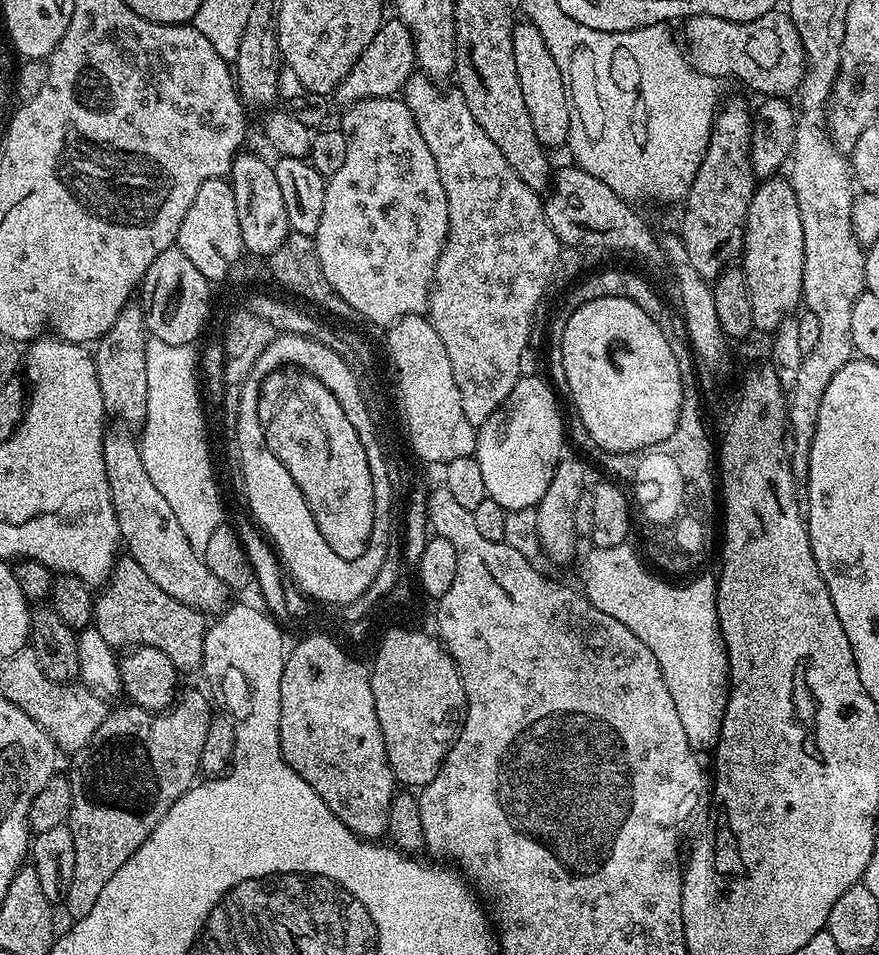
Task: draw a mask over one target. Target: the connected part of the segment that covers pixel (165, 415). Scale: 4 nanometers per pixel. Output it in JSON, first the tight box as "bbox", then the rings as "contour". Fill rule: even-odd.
{"bbox":[138,338,226,550],"contour":[[[155,338],[149,339],[146,346],[146,418],[142,425],[144,433],[139,434],[138,443],[142,466],[146,466],[146,474],[150,474],[150,482],[154,482],[154,487],[162,494],[162,498],[166,498],[170,510],[174,510],[183,532],[186,533],[186,542],[190,542],[192,548],[203,550],[206,546],[206,541],[214,535],[214,530],[218,530],[218,526],[225,523],[226,516],[224,516],[224,504],[220,501],[220,488],[216,485],[215,474],[212,473],[212,456],[208,453],[208,432],[204,429],[204,408],[200,405],[200,392],[196,389],[196,350],[190,344],[171,344]]]}

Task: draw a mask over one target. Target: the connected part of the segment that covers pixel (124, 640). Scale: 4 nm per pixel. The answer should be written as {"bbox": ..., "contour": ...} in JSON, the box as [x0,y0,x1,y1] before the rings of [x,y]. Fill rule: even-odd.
{"bbox":[92,558,209,673],"contour":[[[131,558],[117,563],[107,586],[99,589],[94,600],[92,618],[98,634],[113,650],[131,650],[137,646],[150,646],[162,650],[170,662],[174,662],[177,673],[192,672],[204,663],[204,647],[209,621],[205,613],[197,608],[170,598],[162,586],[150,579],[146,570]]]}

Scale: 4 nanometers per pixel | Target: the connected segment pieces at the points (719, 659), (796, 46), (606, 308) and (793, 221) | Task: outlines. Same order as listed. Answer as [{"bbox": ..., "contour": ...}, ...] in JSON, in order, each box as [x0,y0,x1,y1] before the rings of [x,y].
[{"bbox":[579,542,728,750],"contour":[[[625,542],[622,544],[619,544],[618,546],[614,546],[613,548],[598,548],[595,546],[589,547],[589,552],[585,554],[584,557],[581,555],[579,557],[580,560],[580,584],[579,587],[582,589],[584,597],[587,598],[587,600],[590,601],[592,606],[594,608],[597,608],[598,611],[600,612],[605,612],[606,614],[610,614],[610,618],[618,618],[618,622],[622,622],[622,626],[626,626],[626,630],[631,630],[637,638],[642,638],[642,642],[646,642],[646,646],[650,646],[650,651],[653,652],[654,658],[658,658],[658,666],[662,666],[662,678],[666,678],[666,690],[670,690],[670,698],[674,698],[674,707],[678,709],[678,719],[682,721],[682,727],[686,730],[686,738],[690,742],[690,746],[694,749],[697,750],[703,750],[703,748],[708,748],[711,749],[713,745],[716,743],[716,739],[720,736],[720,727],[722,726],[722,718],[724,717],[724,711],[726,710],[726,702],[728,701],[728,651],[726,650],[726,646],[724,645],[724,639],[722,638],[722,634],[720,633],[720,623],[718,622],[718,610],[716,609],[716,581],[717,577],[715,575],[712,576],[700,576],[697,575],[695,578],[697,580],[692,580],[689,582],[689,584],[667,584],[666,581],[664,580],[659,580],[664,579],[661,578],[655,571],[652,572],[647,572],[646,569],[644,569],[644,564],[645,561],[641,559],[642,561],[639,560],[638,557],[635,556],[634,553],[632,553],[632,548],[631,548],[631,543]]]},{"bbox":[683,8,807,97],"contour":[[[775,8],[746,23],[734,23],[714,15],[689,16],[683,23],[684,48],[689,63],[697,72],[722,80],[724,76],[736,76],[750,89],[760,92],[759,95],[789,97],[798,89],[804,80],[807,60],[801,40],[795,35],[793,20],[782,8]]]},{"bbox":[560,298,682,452],"contour":[[[594,298],[594,302],[586,302],[574,310],[564,321],[564,333],[560,336],[560,368],[564,371],[564,380],[568,383],[570,403],[576,408],[578,418],[582,418],[582,426],[586,426],[586,434],[594,438],[594,442],[603,452],[637,452],[643,448],[654,446],[670,434],[674,434],[674,426],[678,426],[678,414],[682,410],[682,378],[678,374],[678,362],[674,362],[674,350],[670,350],[670,342],[658,330],[658,322],[638,306],[638,302],[630,302],[630,298]]]},{"bbox":[742,178,804,334],"contour":[[[768,178],[757,183],[748,207],[748,221],[744,227],[744,250],[742,253],[746,286],[750,286],[750,307],[754,309],[754,329],[771,334],[780,327],[783,320],[791,317],[801,307],[804,295],[802,290],[803,261],[802,218],[798,214],[798,198],[792,189],[791,180]]]}]

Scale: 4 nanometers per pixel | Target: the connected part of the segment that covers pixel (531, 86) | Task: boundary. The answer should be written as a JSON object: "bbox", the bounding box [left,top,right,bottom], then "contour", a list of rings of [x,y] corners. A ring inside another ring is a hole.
{"bbox":[512,22,574,146],"contour":[[[530,22],[517,23],[512,30],[512,41],[514,42],[514,66],[518,66],[518,78],[522,86],[522,98],[526,101],[526,110],[530,110],[530,122],[534,122],[534,134],[538,142],[545,146],[551,144],[569,143],[574,123],[574,113],[572,111],[572,101],[568,95],[568,85],[546,42],[542,42],[542,34],[536,26]]]}

